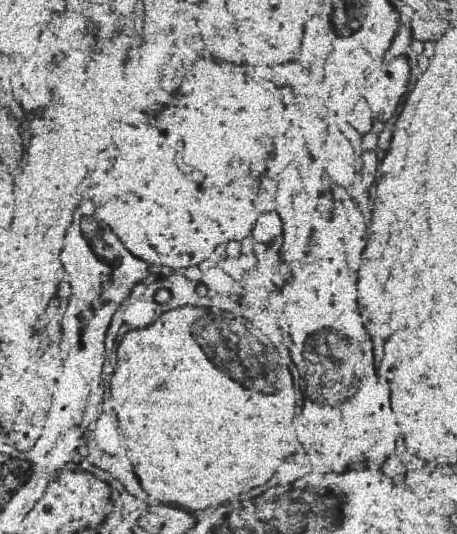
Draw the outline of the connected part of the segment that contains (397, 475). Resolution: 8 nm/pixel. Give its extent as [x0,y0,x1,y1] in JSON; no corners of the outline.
[380,456,406,482]

